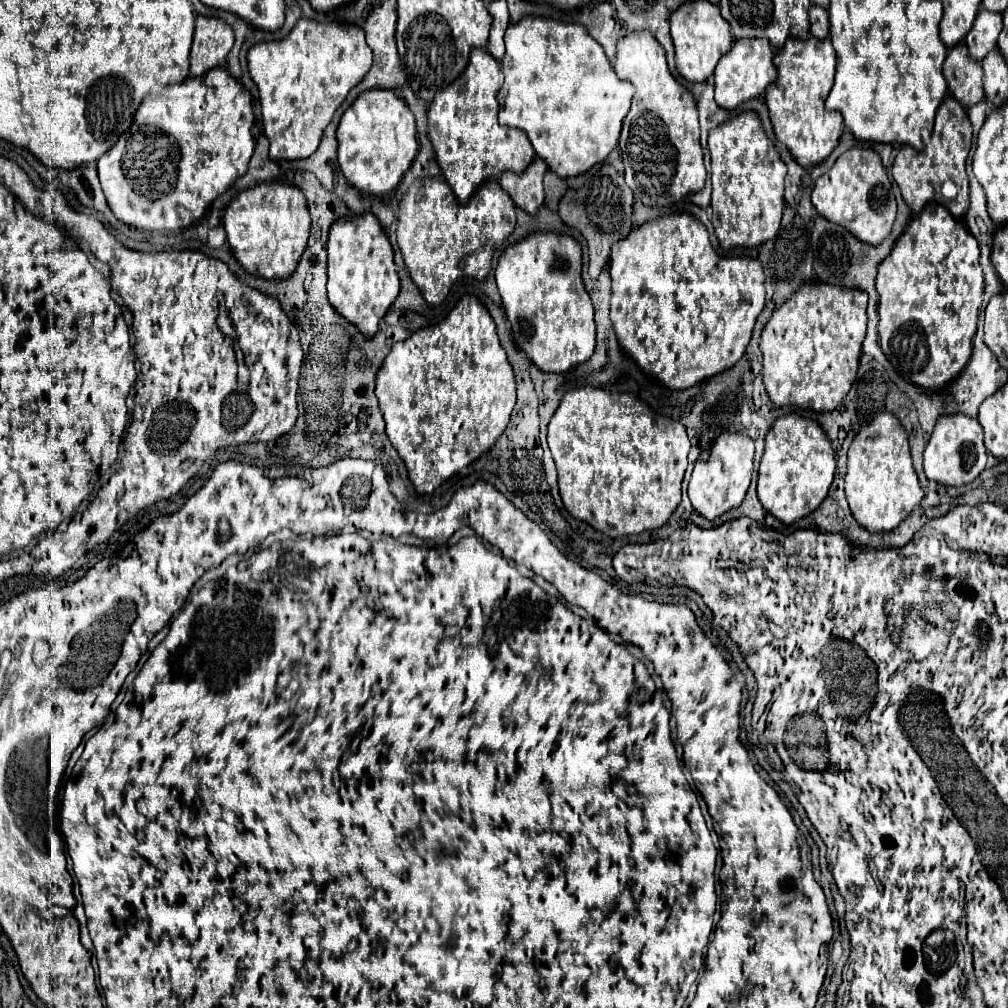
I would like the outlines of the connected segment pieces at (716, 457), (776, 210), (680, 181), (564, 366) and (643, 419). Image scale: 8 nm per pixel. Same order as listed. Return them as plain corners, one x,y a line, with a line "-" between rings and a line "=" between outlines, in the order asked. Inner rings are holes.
721,433
711,447
707,449
707,453
703,457
699,457
699,461
695,463
691,481
689,481
689,499
693,509
713,521
719,515
723,515
725,511
741,505
741,501
745,499
745,493
749,489
749,481
751,481
751,473
753,473
753,439
741,433
=
743,111
735,119
717,125
709,133
711,151
711,221
721,249
757,247
773,239
781,225
783,179
787,173
773,141
765,135
755,111
=
649,31
629,33
617,43
617,57
613,67
619,79
635,85
633,105
623,121
623,131
619,139
619,151
625,165
625,183
647,207
667,207
681,201
685,195
701,191
705,187
705,165
703,165
703,153
699,145
697,103
693,95
671,75
667,67
665,51
659,45
659,41
=
533,233
523,241
509,245
495,269
497,287
503,297
503,311
511,323
511,335
521,351
547,373
565,373
585,363
595,349
593,303
581,281
581,245
573,237
555,233
=
579,387
563,395
555,415
549,421
547,443
557,463
559,491
565,509
593,529
609,537
635,535
659,529
681,503
681,481
687,469
689,437
685,425
657,415
647,404
631,393
611,395
599,387

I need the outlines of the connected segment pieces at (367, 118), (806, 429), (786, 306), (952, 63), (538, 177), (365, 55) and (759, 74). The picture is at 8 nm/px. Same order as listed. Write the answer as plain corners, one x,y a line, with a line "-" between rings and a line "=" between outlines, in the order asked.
391,89
363,91
343,113
335,135
339,143
337,163
347,183
375,197
389,195
401,183
419,151
413,113
=
779,417
765,437
765,453
759,467
757,497
779,521
795,523
813,513
827,497
835,477
835,451
823,429
805,417
=
805,283
777,311
761,335
763,351
763,383
775,407
799,405
813,411
833,411
849,393
861,357
861,343
867,329
867,293
843,289
827,283
=
957,43
953,49
949,49
943,73
949,85
949,93
961,105
965,105
965,109
985,99
981,63
969,57
965,43
=
539,157
533,159
533,163
521,173
503,173
499,179
499,185
505,193
511,195
515,205
529,215
535,215
539,207
543,205
543,175
547,171
547,163
=
301,19
283,41
255,45
249,51
249,73
259,87
263,133
271,143
269,157
295,161
313,155
335,109
365,77
371,63
373,53
357,25
=
735,39
729,53
725,53
715,67
715,101
721,109
735,109
743,101
759,97
777,79
773,65
773,49
763,39

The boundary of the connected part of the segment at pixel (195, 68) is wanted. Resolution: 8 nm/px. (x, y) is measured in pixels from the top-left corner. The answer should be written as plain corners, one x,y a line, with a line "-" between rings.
197,17
193,45
191,45
191,73
189,77
199,77
207,69
225,67
227,53
233,47
233,31
231,27
213,17

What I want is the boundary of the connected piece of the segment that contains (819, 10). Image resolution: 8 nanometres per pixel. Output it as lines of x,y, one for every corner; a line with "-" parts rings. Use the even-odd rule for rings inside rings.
813,5
809,11
811,19
811,35
817,39
825,39
829,35
829,13
823,7

